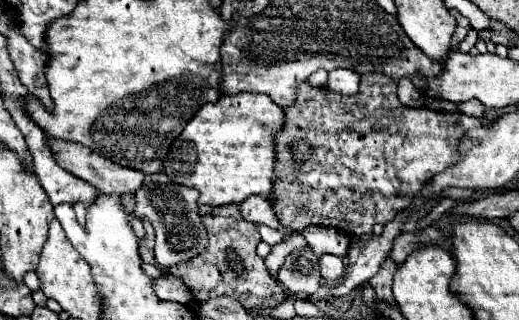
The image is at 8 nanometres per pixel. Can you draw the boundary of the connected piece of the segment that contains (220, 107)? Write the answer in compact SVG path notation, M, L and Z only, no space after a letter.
M220 95L216 103L206 103L172 143L164 159L164 173L178 175L178 183L200 191L200 203L214 207L242 203L250 195L268 197L274 191L274 139L284 125L284 109L268 95Z

